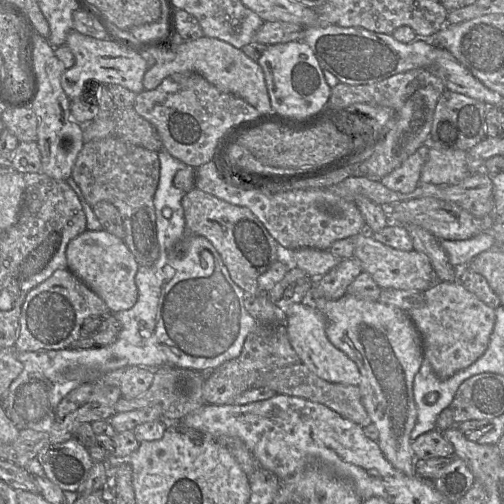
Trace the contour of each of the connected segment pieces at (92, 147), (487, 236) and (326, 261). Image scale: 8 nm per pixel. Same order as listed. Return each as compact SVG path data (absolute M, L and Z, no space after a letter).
M116 136L84 143L72 168L71 177L91 207L100 201L107 201L117 208L125 230L123 241L139 266L150 267L159 257L153 203L159 176L157 152L135 146Z
M483 232L464 240L440 241L454 267L469 263L474 257L496 244L495 238L490 232Z
M301 248L289 252L291 252L291 264L306 272L313 279L324 276L342 260L328 250Z

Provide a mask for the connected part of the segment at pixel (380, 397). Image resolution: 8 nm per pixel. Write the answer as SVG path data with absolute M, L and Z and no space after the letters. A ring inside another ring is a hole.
M345 294L338 300L318 298L312 305L326 320L326 335L330 342L352 361L361 374L359 384L361 400L371 422L379 432L378 445L385 458L397 470L407 476L414 476L416 457L411 447L411 432L417 420L417 408L413 395L413 380L424 358L422 337L408 313L379 301L358 299Z

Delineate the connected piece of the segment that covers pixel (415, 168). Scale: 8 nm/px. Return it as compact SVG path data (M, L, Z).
M429 144L421 146L400 167L381 179L386 188L403 194L413 192L420 183L422 168L427 160Z

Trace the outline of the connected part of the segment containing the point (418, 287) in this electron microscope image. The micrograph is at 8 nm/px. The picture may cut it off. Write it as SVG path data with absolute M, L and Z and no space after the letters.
M367 230L353 236L353 239L355 242L353 258L359 260L363 271L370 274L380 288L424 292L437 281L426 255L415 250L401 251L391 248L374 240Z

